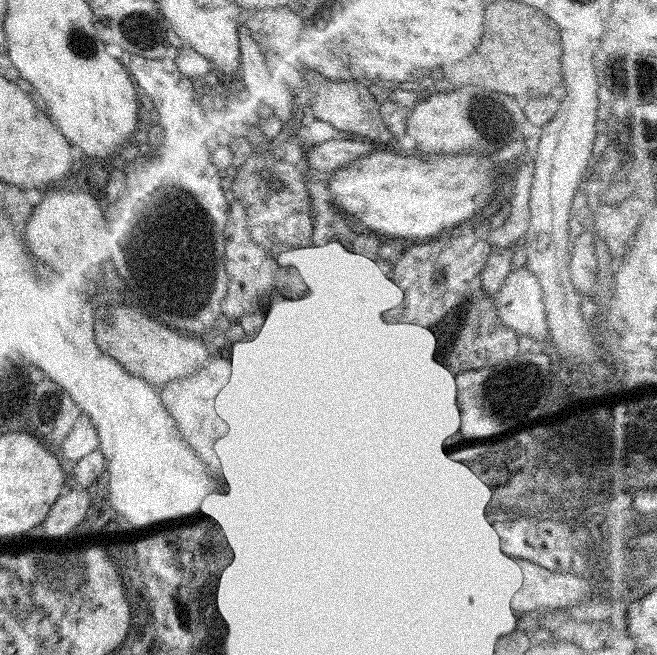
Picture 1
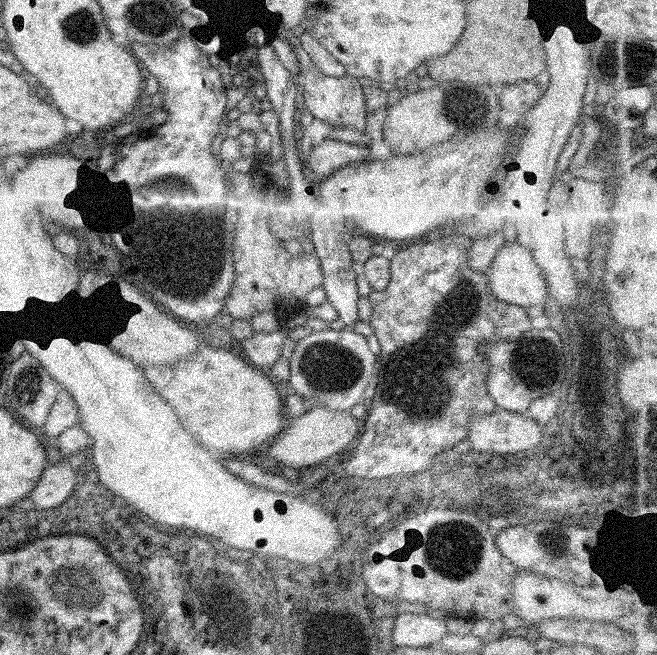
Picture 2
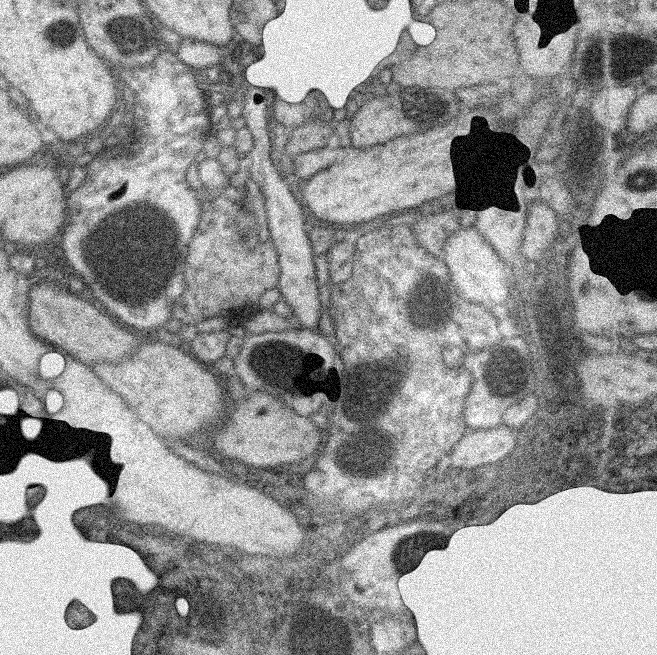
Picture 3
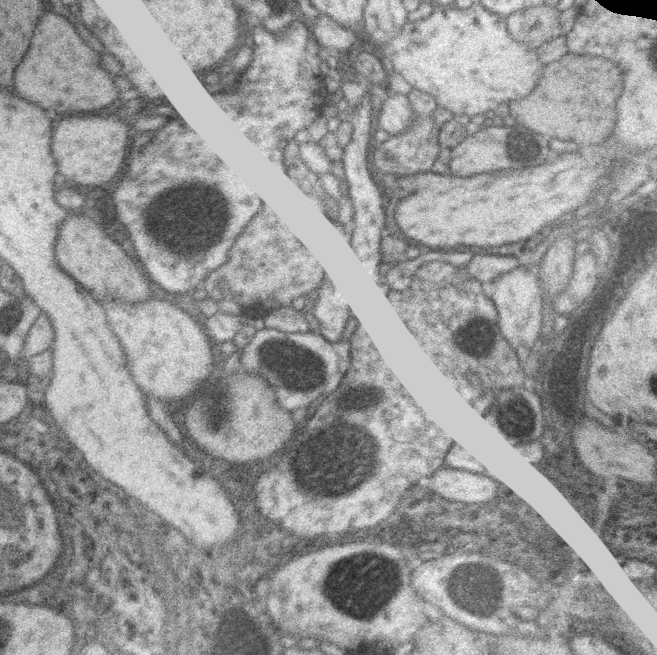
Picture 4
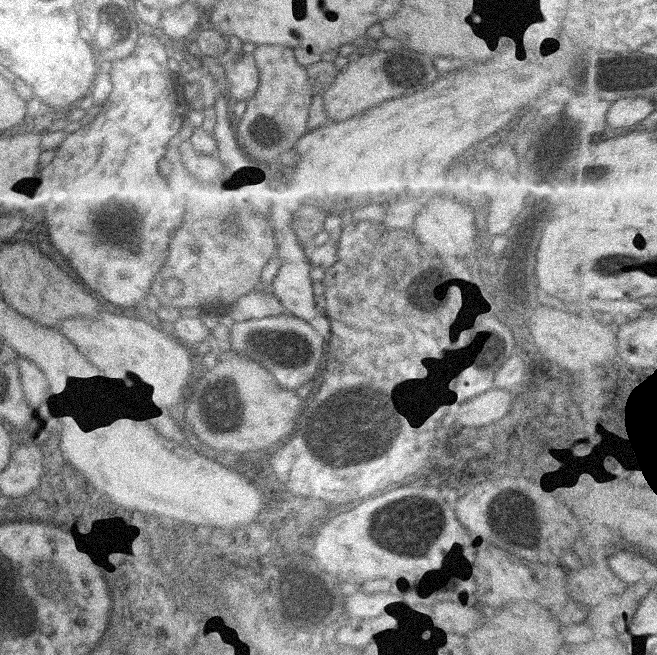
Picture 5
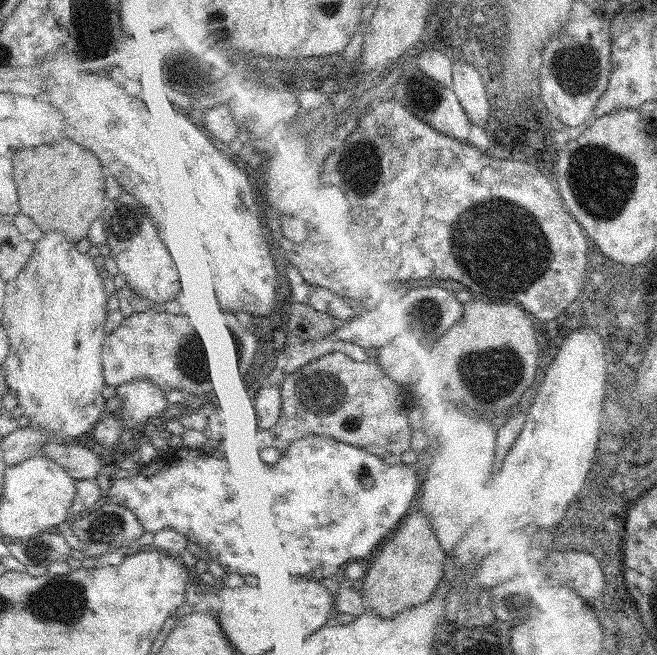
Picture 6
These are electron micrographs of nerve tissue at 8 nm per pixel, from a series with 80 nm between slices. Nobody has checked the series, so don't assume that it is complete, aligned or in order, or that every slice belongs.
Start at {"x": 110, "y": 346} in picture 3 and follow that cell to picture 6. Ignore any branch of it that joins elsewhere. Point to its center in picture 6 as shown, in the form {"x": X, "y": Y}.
{"x": 404, "y": 574}

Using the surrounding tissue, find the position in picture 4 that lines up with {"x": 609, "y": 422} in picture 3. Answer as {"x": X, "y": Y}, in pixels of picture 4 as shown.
{"x": 607, "y": 493}

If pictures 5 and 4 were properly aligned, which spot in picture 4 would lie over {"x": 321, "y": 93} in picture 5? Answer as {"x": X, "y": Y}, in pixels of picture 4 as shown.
{"x": 447, "y": 147}

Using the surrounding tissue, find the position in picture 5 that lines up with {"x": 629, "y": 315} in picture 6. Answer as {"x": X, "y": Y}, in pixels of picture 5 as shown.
{"x": 255, "y": 544}

